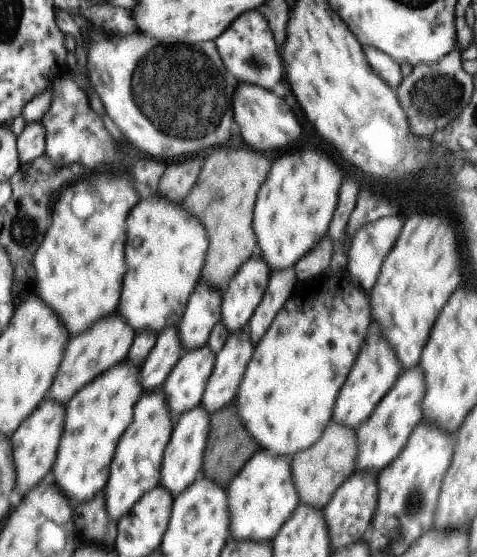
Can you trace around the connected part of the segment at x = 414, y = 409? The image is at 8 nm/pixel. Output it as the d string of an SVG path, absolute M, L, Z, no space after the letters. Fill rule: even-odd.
M421 366L403 370L389 395L375 408L373 416L357 430L359 456L357 471L380 472L389 467L403 452L415 427L424 420L423 401L426 395L426 380Z

